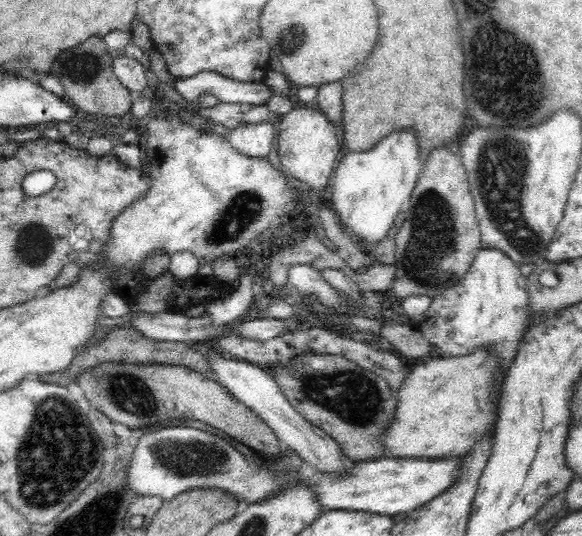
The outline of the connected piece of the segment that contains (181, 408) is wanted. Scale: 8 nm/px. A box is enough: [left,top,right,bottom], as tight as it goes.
[76,359,284,457]

